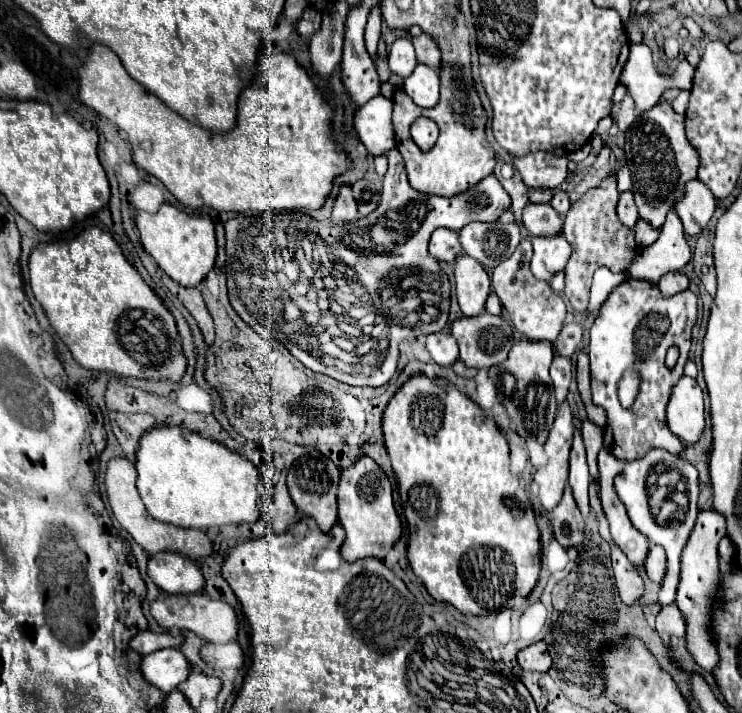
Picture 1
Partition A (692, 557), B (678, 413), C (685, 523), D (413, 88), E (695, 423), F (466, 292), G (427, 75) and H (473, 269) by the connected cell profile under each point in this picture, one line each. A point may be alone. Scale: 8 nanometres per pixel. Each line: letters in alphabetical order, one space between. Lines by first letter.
A
B E
C
D G
F H

